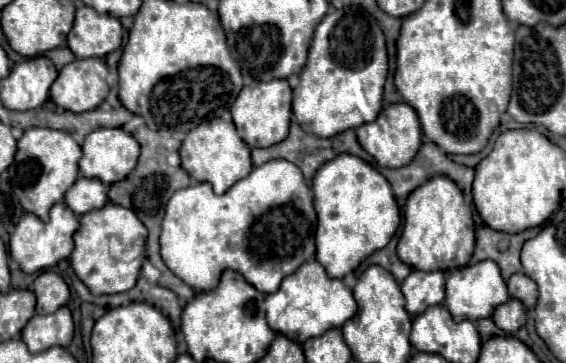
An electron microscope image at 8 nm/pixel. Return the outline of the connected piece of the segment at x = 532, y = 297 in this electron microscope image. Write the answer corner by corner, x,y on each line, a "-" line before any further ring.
522,272
510,276
510,280
508,280
508,294
510,294
510,298
522,300
526,310
532,310
536,306
536,300
538,300
536,282
532,278
528,278
526,274
522,274

